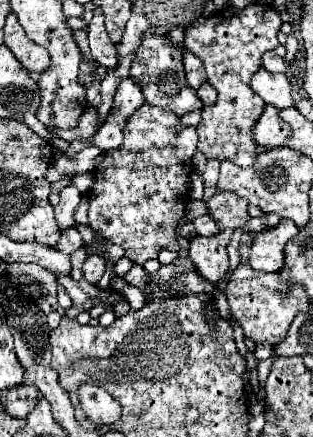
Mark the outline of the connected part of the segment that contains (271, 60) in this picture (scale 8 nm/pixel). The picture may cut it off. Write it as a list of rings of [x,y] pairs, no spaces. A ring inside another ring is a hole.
[[[269,50],[267,54],[263,54],[261,64],[263,64],[263,68],[269,70],[269,72],[285,72],[285,70],[287,70],[287,62],[285,62],[283,58],[279,58],[277,54],[273,54],[271,50]]]

